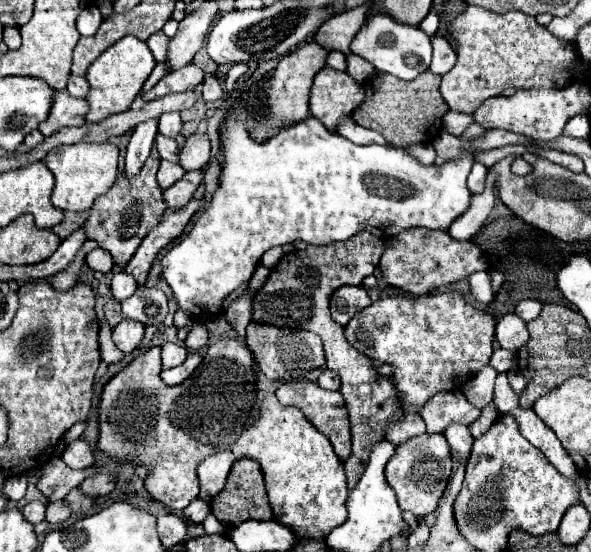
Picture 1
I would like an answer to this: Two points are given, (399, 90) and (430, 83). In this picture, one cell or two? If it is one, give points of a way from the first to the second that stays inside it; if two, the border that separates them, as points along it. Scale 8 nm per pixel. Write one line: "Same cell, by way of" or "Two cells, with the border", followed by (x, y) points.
Same cell, by way of (414, 85)

